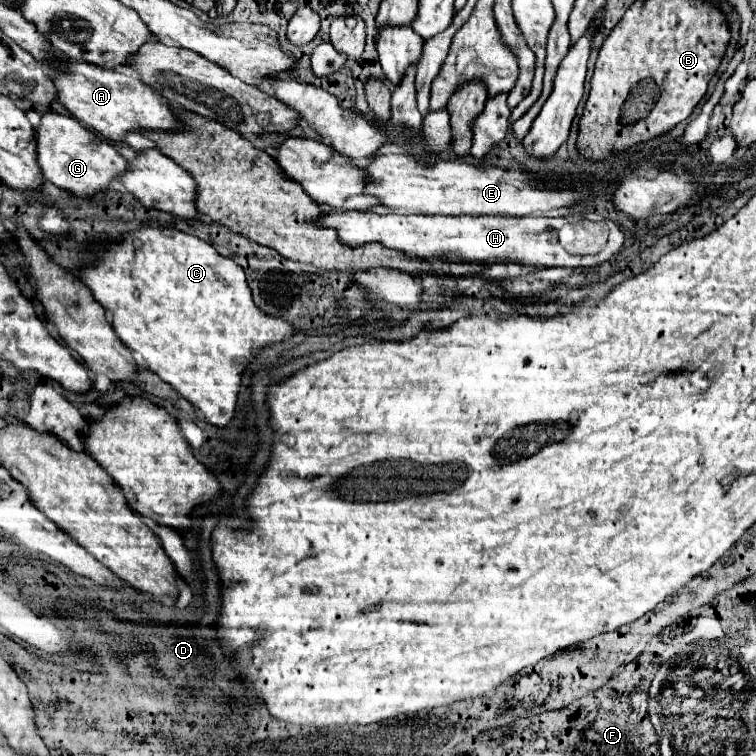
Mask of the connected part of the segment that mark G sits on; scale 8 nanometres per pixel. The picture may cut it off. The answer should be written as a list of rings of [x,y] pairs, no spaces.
[[[53,111],[41,115],[41,123],[35,129],[35,143],[37,163],[41,167],[43,177],[53,185],[67,189],[75,195],[95,195],[99,191],[109,189],[111,181],[115,181],[127,165],[127,161],[115,151],[111,143],[97,137],[75,117]]]

